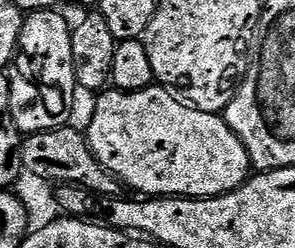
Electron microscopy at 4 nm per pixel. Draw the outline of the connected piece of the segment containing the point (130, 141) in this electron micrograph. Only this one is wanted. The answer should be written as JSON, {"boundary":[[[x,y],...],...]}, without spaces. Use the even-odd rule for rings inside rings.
{"boundary":[[[152,86],[140,92],[107,90],[98,97],[91,125],[85,135],[97,162],[112,172],[120,185],[136,188],[143,198],[210,198],[236,192],[252,175],[247,147],[222,115],[202,112],[184,102],[174,91]]]}

